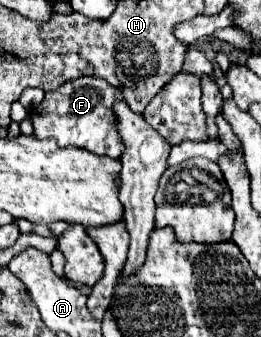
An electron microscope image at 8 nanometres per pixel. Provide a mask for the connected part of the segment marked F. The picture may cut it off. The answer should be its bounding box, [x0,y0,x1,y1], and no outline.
[30,76,124,158]

